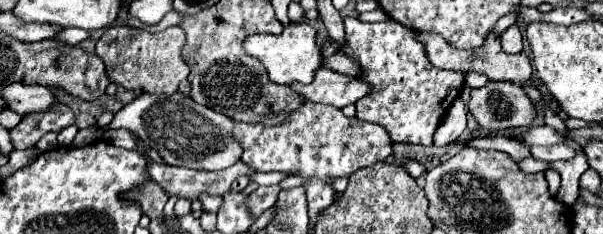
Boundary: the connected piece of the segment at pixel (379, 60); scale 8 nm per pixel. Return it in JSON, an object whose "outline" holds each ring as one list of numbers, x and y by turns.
{"outline":[[344,17,344,25,346,43,342,51,360,65,358,79,372,83,372,95,356,103,356,117,382,125,394,143,432,145,434,131,466,83,466,73,432,67,424,43,416,39,412,29,396,21,360,23,354,17]]}

